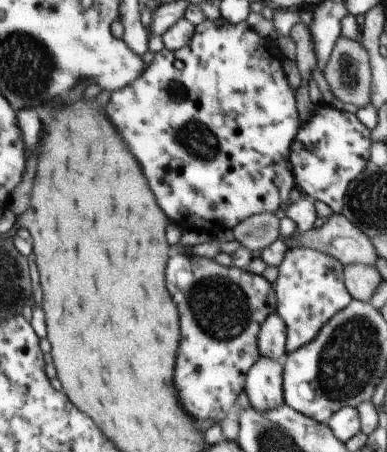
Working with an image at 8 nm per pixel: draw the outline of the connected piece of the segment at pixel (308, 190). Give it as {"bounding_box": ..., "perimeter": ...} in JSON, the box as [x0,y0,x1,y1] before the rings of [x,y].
{"bounding_box":[290,104,370,213],"perimeter":[[[327,104],[317,105],[310,118],[299,126],[291,146],[290,165],[300,194],[309,200],[323,202],[334,213],[340,213],[346,187],[369,162],[370,131],[352,113]]]}

